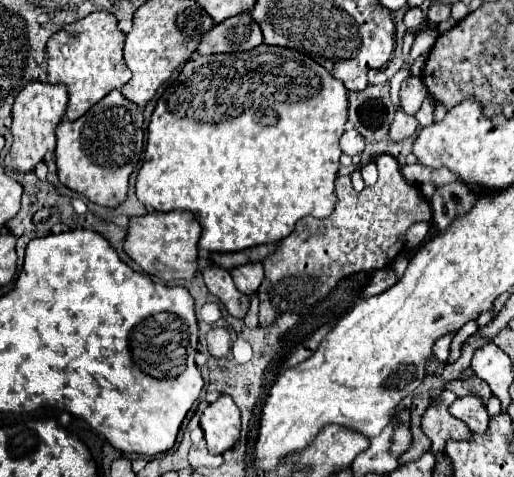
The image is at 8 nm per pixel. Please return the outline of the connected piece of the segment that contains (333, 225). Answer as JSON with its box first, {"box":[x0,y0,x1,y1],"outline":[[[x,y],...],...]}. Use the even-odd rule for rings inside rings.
{"box":[257,154,431,326],"outline":[[[381,154],[377,158],[377,170],[379,170],[379,180],[373,186],[365,186],[365,190],[361,190],[361,192],[355,192],[351,186],[351,178],[347,174],[341,174],[335,182],[335,192],[339,198],[335,212],[323,220],[317,220],[313,216],[301,218],[295,224],[293,232],[277,244],[275,252],[263,260],[265,278],[257,290],[259,324],[269,326],[279,314],[301,312],[305,306],[311,306],[317,300],[325,298],[337,286],[339,280],[347,278],[353,272],[381,268],[385,264],[391,264],[393,258],[401,252],[401,248],[405,244],[405,232],[409,230],[409,226],[415,222],[431,220],[429,202],[423,198],[419,186],[415,186],[403,178],[403,174],[399,172],[399,162],[391,154]]]}

